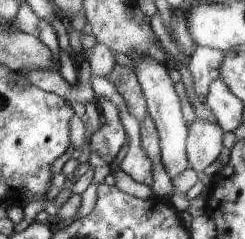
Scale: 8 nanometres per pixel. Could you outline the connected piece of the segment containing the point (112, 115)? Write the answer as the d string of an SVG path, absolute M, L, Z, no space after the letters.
M100 99L96 103L104 114L106 122L102 128L98 128L90 138L90 149L100 154L108 164L116 159L119 153L123 153L127 145L127 137L122 122L120 122L120 110L112 100Z

